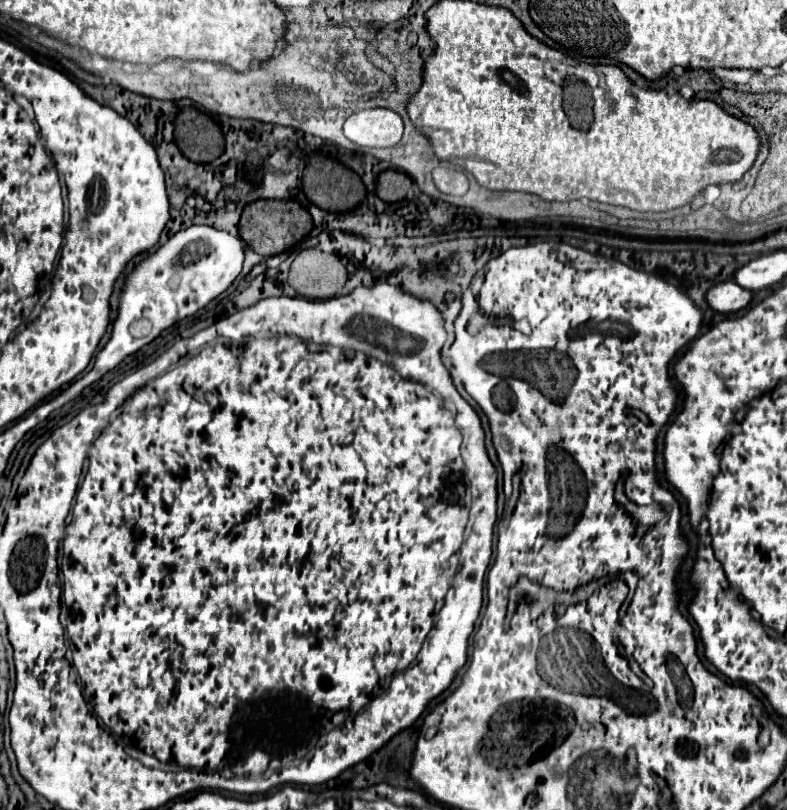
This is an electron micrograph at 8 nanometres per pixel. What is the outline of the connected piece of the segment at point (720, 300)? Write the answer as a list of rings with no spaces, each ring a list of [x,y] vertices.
[[[720,283],[708,291],[708,303],[712,309],[720,313],[736,313],[748,307],[752,301],[752,293],[748,289],[740,289],[736,283]]]

